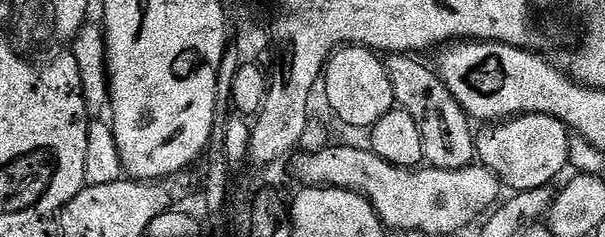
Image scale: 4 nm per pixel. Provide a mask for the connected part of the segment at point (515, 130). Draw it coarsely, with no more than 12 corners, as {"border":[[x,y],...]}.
{"border":[[545,114],[484,128],[478,163],[512,193],[554,185],[569,129]]}

